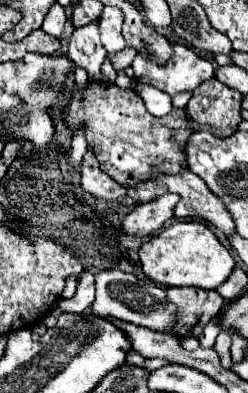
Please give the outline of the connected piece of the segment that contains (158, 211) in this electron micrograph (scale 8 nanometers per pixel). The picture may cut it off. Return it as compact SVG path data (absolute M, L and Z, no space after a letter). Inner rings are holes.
M167 193L153 201L145 201L137 205L125 219L123 219L123 231L127 235L135 237L151 237L153 233L161 231L165 223L173 217L173 209L179 201L179 195Z

